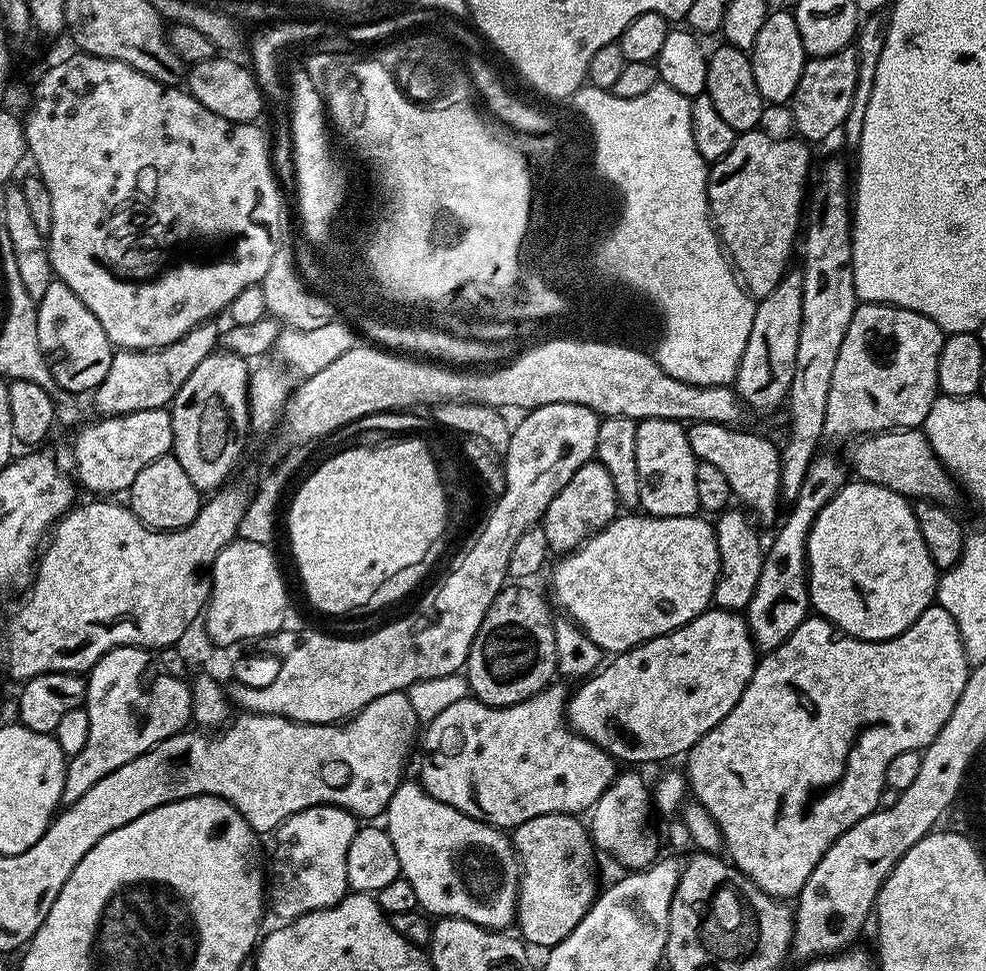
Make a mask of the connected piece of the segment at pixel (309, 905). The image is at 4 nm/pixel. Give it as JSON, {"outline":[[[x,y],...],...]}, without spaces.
{"outline":[[[319,804],[313,808],[302,810],[281,822],[275,830],[276,845],[272,848],[272,872],[266,876],[266,904],[277,916],[277,921],[297,920],[302,914],[310,914],[314,910],[322,910],[334,906],[350,889],[346,878],[346,850],[350,850],[350,842],[358,827],[357,817],[344,808]]]}

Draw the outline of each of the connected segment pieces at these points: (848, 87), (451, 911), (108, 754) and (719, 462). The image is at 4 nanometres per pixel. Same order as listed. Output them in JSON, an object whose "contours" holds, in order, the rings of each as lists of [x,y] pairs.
{"contours":[[[[849,46],[829,56],[805,59],[802,78],[790,101],[795,135],[805,142],[824,140],[843,129],[854,102],[854,86],[858,86],[858,58],[855,47]]],[[[402,782],[394,798],[390,798],[386,831],[390,842],[394,842],[403,879],[408,880],[410,886],[414,886],[414,894],[418,894],[419,907],[436,918],[469,920],[493,930],[511,929],[520,893],[520,860],[509,833],[492,824],[483,824],[446,802],[438,802],[418,782],[408,783]]],[[[122,646],[106,653],[87,673],[88,695],[86,707],[90,718],[90,738],[78,754],[67,761],[64,769],[64,789],[60,795],[65,805],[78,802],[94,782],[106,778],[118,766],[126,766],[134,758],[161,744],[166,738],[185,731],[192,720],[192,690],[181,677],[172,676],[160,667],[157,657],[147,648]]],[[[698,420],[687,425],[690,450],[694,450],[697,461],[705,460],[710,466],[718,466],[730,482],[733,497],[745,509],[756,512],[772,512],[780,500],[780,454],[772,440],[756,432],[743,432],[743,427],[715,424]]]]}

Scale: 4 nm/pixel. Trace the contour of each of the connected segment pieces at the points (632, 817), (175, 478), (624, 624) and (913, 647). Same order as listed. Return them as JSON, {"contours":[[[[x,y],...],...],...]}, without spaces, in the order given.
{"contours":[[[[624,770],[617,775],[612,781],[612,785],[606,790],[606,794],[602,794],[598,798],[598,802],[590,810],[590,817],[586,827],[591,835],[592,843],[601,853],[605,852],[608,856],[613,856],[618,863],[624,867],[624,870],[643,870],[649,868],[651,864],[655,864],[660,852],[660,840],[652,833],[652,828],[648,825],[648,819],[654,813],[654,796],[650,791],[650,784],[639,776],[639,771]]],[[[167,454],[159,457],[138,478],[134,478],[131,488],[126,493],[127,507],[143,523],[153,530],[175,530],[185,528],[198,514],[202,503],[200,489],[190,482],[186,470],[182,470],[180,463],[176,461],[175,455]]],[[[647,514],[617,515],[615,520],[610,521],[600,532],[595,532],[581,548],[561,555],[557,559],[560,561],[557,562],[556,569],[552,572],[552,592],[556,595],[557,602],[564,607],[563,615],[578,625],[596,645],[604,649],[605,653],[619,654],[629,652],[631,648],[636,648],[647,640],[653,640],[655,636],[667,636],[675,628],[680,628],[683,624],[691,622],[696,616],[701,616],[703,612],[709,611],[710,605],[713,603],[712,591],[716,589],[716,579],[720,577],[720,555],[718,554],[715,527],[709,521],[707,524],[703,519],[707,520],[700,514],[679,516],[678,518],[662,518]]],[[[933,606],[926,609],[905,632],[889,640],[860,640],[849,632],[840,631],[823,616],[809,615],[808,619],[802,622],[802,626],[798,626],[798,630],[794,630],[794,634],[790,634],[790,638],[782,642],[782,646],[759,657],[754,674],[746,690],[742,690],[742,698],[738,698],[734,710],[730,710],[730,714],[726,714],[726,718],[722,718],[722,722],[711,728],[693,746],[691,752],[687,753],[686,779],[691,795],[699,800],[702,806],[706,806],[714,822],[718,822],[727,859],[736,865],[741,874],[749,876],[763,892],[775,896],[777,900],[788,902],[791,901],[791,896],[792,899],[799,897],[802,886],[806,886],[806,878],[814,874],[814,866],[822,862],[822,854],[830,850],[832,843],[846,830],[850,830],[854,822],[866,818],[881,807],[880,795],[886,792],[884,779],[886,766],[890,766],[890,758],[898,758],[898,754],[903,752],[927,748],[928,743],[938,734],[938,730],[946,726],[966,686],[969,671],[968,656],[964,653],[960,631],[945,608]]]]}

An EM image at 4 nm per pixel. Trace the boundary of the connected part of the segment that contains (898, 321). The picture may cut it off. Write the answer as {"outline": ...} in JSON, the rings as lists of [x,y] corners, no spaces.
{"outline":[[[857,303],[838,362],[834,362],[834,378],[830,378],[825,437],[859,438],[894,428],[919,429],[938,395],[938,354],[942,354],[945,335],[933,320],[914,310]]]}

